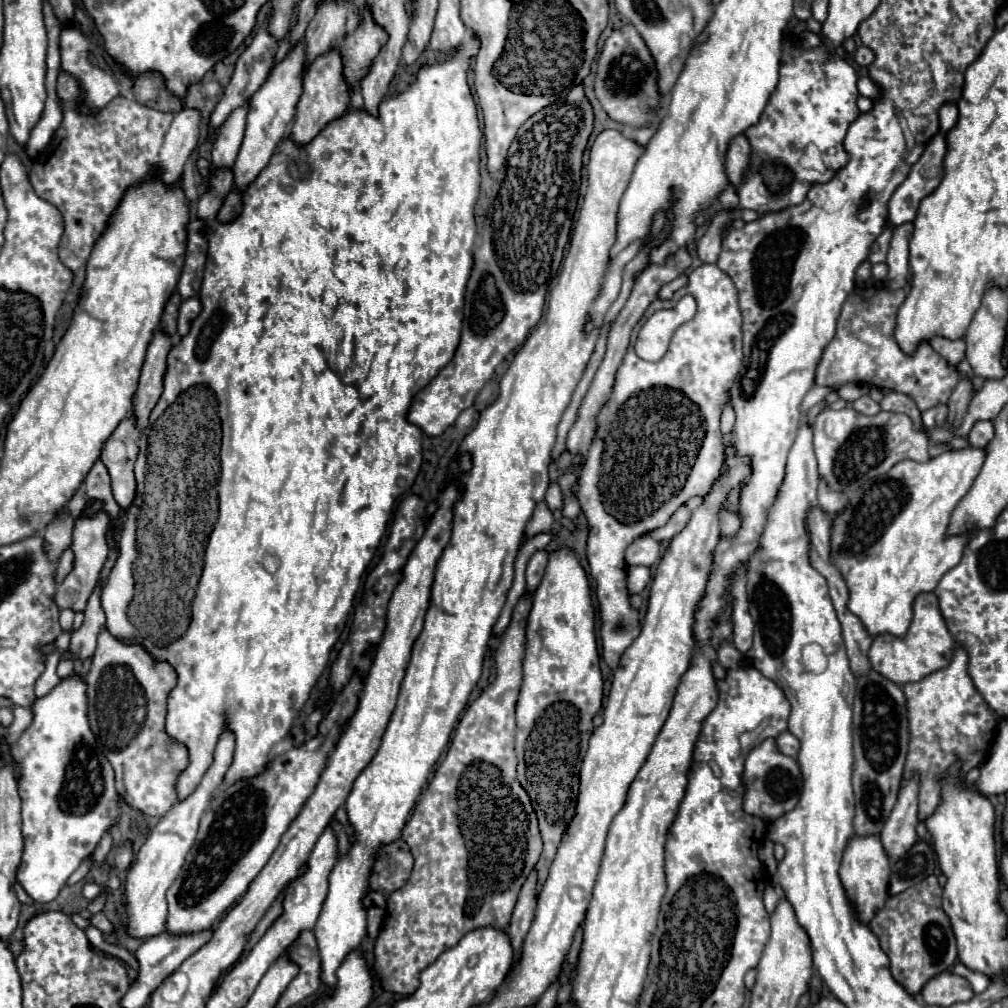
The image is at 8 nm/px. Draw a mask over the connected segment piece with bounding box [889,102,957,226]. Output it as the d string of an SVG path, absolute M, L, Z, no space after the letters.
M953 102L945 104L939 110L939 132L929 140L929 144L925 146L925 152L921 154L919 162L915 162L915 166L911 168L911 174L905 178L905 182L895 190L895 194L889 200L889 222L893 226L913 222L915 214L917 214L917 208L919 208L919 202L939 186L939 182L943 178L943 158L945 158L945 152L947 152L947 132L955 126L955 122L957 122L957 106Z

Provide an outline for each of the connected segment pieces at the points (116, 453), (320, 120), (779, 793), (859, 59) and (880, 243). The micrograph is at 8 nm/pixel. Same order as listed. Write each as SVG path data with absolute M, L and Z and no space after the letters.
M127 416L111 434L111 438L103 444L101 450L101 462L109 470L113 498L121 510L127 510L135 498L133 464L139 452L137 448L139 434L141 432L135 428L133 416Z
M331 48L311 62L311 66L303 78L303 94L297 104L297 114L295 114L293 128L291 128L293 140L297 144L309 144L319 134L321 128L325 128L331 120L345 114L349 100L351 100L351 94L349 94L349 84L343 78L341 54L337 48Z
M767 738L759 746L755 746L747 756L745 770L743 770L743 786L745 786L743 810L751 816L773 822L775 818L783 816L785 812L789 812L797 806L799 796L801 796L801 788L803 788L803 778L801 778L801 770L799 770L797 760L777 752L775 740Z
M859 46L857 48L857 52L855 52L855 62L859 64L859 66L869 66L871 62L873 62L873 50L871 48L867 48L867 46Z
M885 228L885 230L881 232L881 236L873 242L871 252L869 252L869 262L871 262L871 264L885 262L887 250L889 250L889 242L891 242L891 236L893 236L893 230L891 230L891 228Z

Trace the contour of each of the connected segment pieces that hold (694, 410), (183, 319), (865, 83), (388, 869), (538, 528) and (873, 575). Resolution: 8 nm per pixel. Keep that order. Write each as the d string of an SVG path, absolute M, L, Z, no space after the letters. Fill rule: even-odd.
M701 264L699 268L695 268L695 270L687 276L687 286L679 288L679 290L673 294L671 300L653 300L651 306L645 310L643 318L641 318L641 320L637 322L637 326L633 328L631 344L629 344L627 354L623 356L623 362L621 362L621 366L619 366L619 370L617 370L611 398L603 404L603 410L599 410L599 414L597 414L597 418L595 418L595 420L597 420L597 430L595 430L595 438L593 438L593 442L591 442L591 446L589 446L589 454L587 454L587 460L585 460L581 478L579 478L577 498L579 498L579 502L581 502L581 508L583 508L583 512L585 512L585 516L587 516L587 524L589 524L587 560L589 560L589 566L591 566L591 576L595 578L595 584L597 584L595 594L597 594L597 600L599 600L599 612L601 612L601 622L603 622L603 626L601 626L603 658L605 658L605 662L607 662L611 668L617 668L621 654L623 654L623 652L631 646L631 642L639 636L639 612L637 612L635 608L631 608L631 604L629 604L629 592L627 592L627 564L625 564L625 560L623 560L625 550L627 550L627 546L629 546L635 538L639 538L639 536L643 536L643 534L647 534L647 532L663 526L663 524L671 518L671 514L673 514L679 506L683 506L689 498L693 498L693 496L705 496L705 494L709 492L711 484L715 482L715 478L719 476L719 470L721 470L721 464L723 464L723 442L721 442L721 440L723 440L723 434L721 434L721 430L719 430L719 420L721 420L723 408L725 408L725 406L729 404L729 400L731 400L731 398L729 398L729 390L731 390L731 386L733 386L733 382L735 382L735 378L737 378L737 374L739 374L739 370L741 370L741 360L743 360L743 342L741 342L741 340L743 340L743 332L741 332L741 310L739 310L739 300L737 300L735 284L731 282L731 278L729 278L727 274L723 274L723 270L719 270L717 264ZM687 294L691 294L691 296L695 298L695 302L697 302L697 314L695 314L689 322L681 324L681 326L675 330L675 334L673 334L673 338L671 338L671 344L669 344L669 350L667 350L667 354L665 354L659 362L641 360L641 358L635 354L635 350L633 350L639 328L645 324L645 320L647 320L653 312L663 310L663 308L673 308L673 306L675 306L683 296L687 296Z
M187 298L181 308L179 308L179 318L177 318L177 334L185 336L189 332L191 322L197 318L197 314L201 312L201 302L199 298Z
M861 76L859 82L857 82L857 88L859 88L859 94L865 96L865 98L879 98L879 88L875 86L875 82L871 82L867 76Z
M395 840L393 844L379 850L373 866L371 888L375 892L381 892L383 896L389 896L393 890L399 890L407 882L411 868L413 856L409 852L409 846L403 840Z
M545 500L537 502L535 514L531 516L531 520L525 526L525 538L533 538L533 536L537 536L541 532L547 532L551 526L553 526L553 514L551 514L547 502Z
M961 448L947 450L927 462L919 464L915 460L903 460L895 464L887 474L879 476L879 482L871 484L867 490L861 490L851 496L847 510L835 518L831 524L831 554L835 566L841 570L849 586L849 604L847 608L861 618L871 636L877 634L895 634L905 636L911 618L913 618L913 600L921 592L933 592L939 578L951 570L967 542L971 532L947 534L951 512L959 500L967 494L973 480L977 478L985 460L985 448Z

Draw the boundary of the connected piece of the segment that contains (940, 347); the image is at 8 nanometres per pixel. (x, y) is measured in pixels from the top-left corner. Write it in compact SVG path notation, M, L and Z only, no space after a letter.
M933 336L929 340L929 344L951 364L951 366L957 366L963 358L965 358L965 340L959 338L959 340L949 340L949 338L943 338L943 336Z

